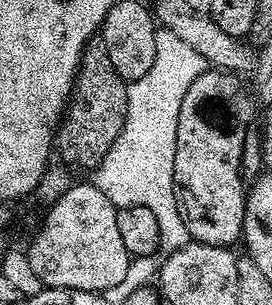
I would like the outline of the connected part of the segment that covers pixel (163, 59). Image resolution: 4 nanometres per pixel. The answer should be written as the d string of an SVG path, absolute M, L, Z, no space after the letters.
M157 29L157 60L153 60L153 68L149 68L145 76L128 85L125 124L107 155L93 170L93 184L105 192L115 207L144 206L157 216L159 245L167 252L192 241L189 228L185 228L185 220L181 220L177 212L177 196L173 192L173 156L181 100L185 100L189 84L193 84L193 80L197 80L197 76L206 69L208 64L201 52L189 48L181 36Z

